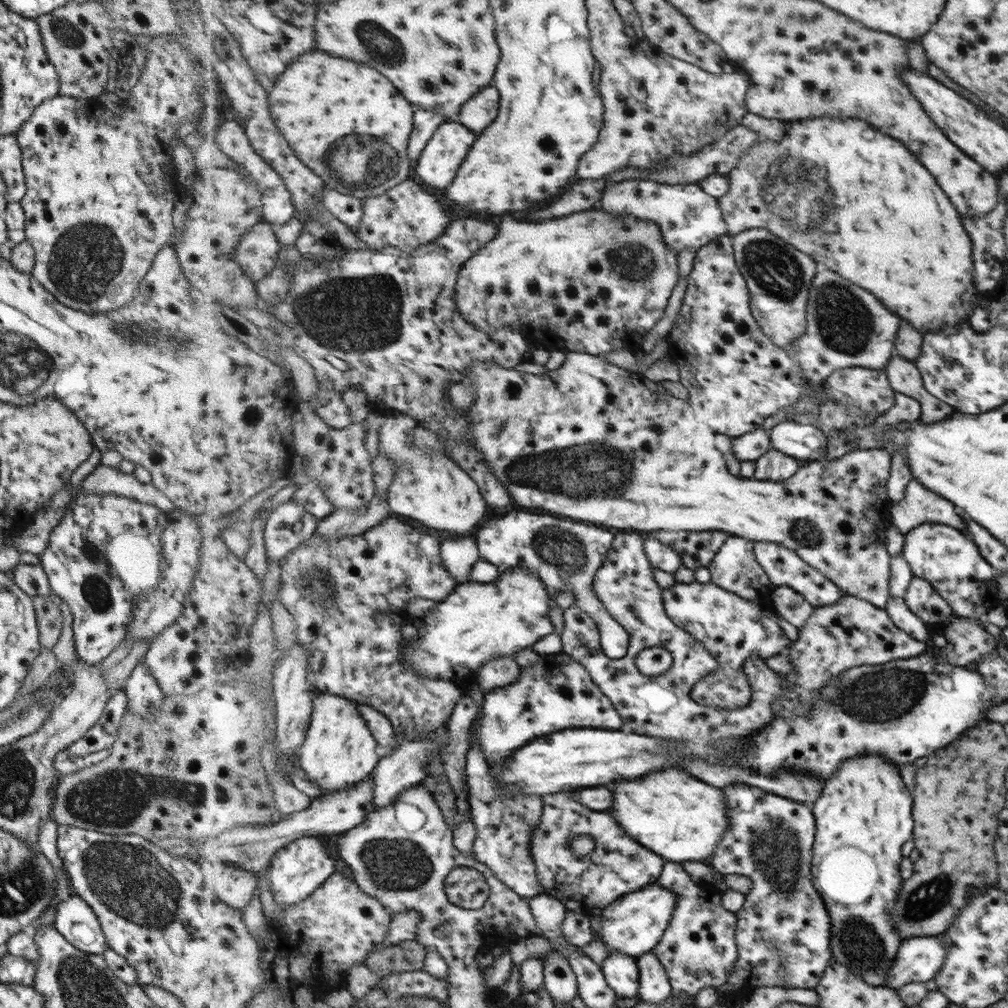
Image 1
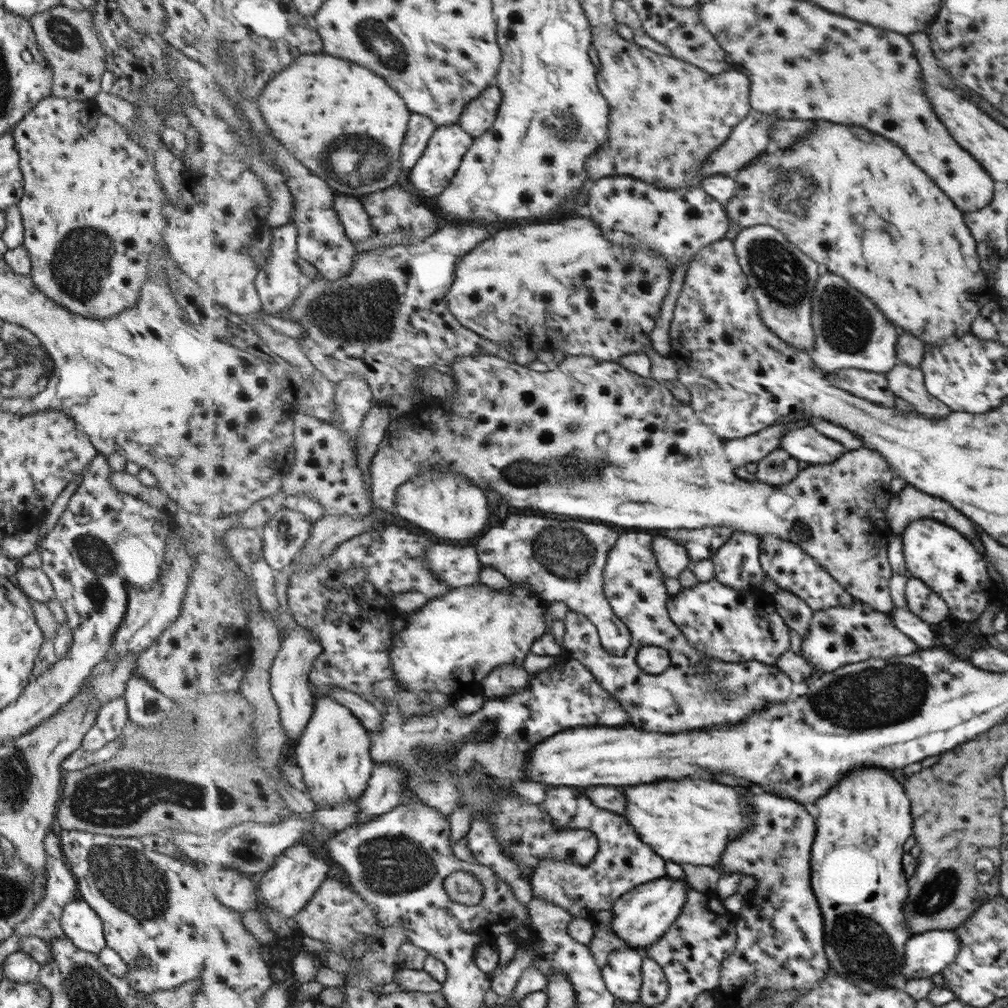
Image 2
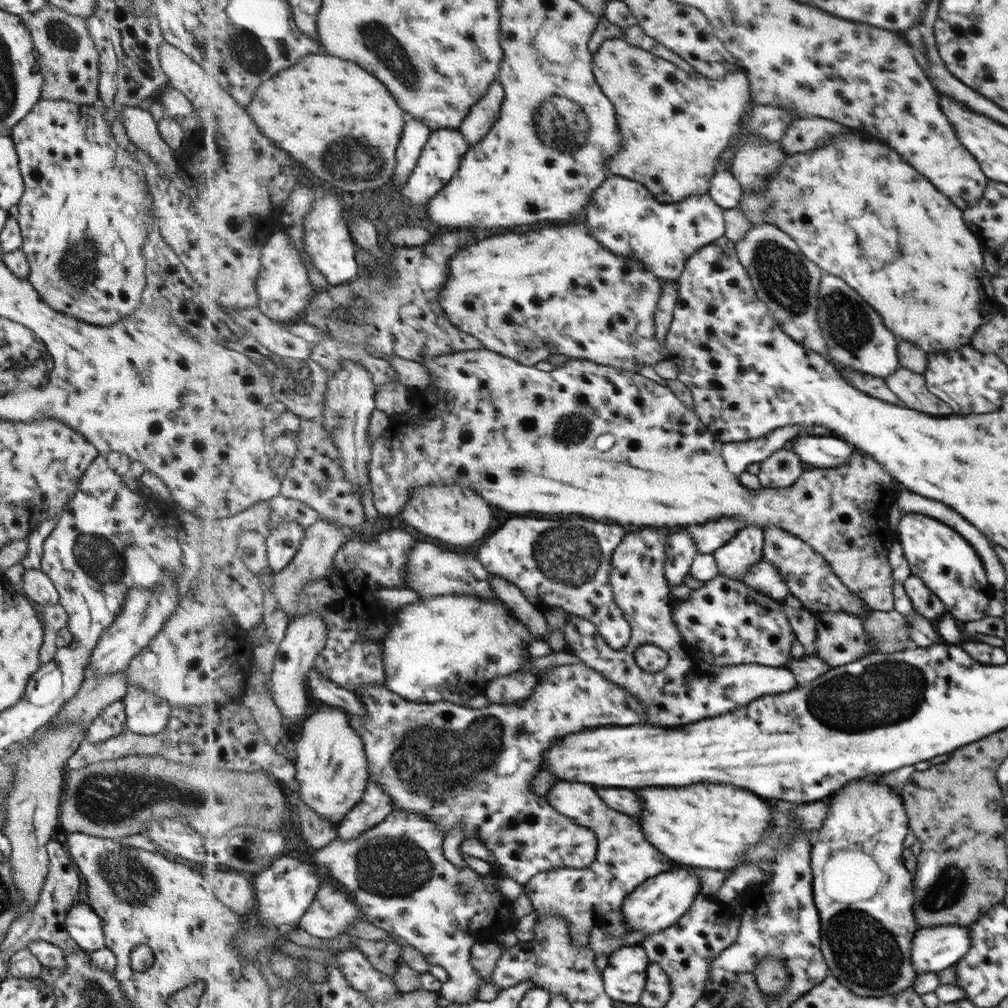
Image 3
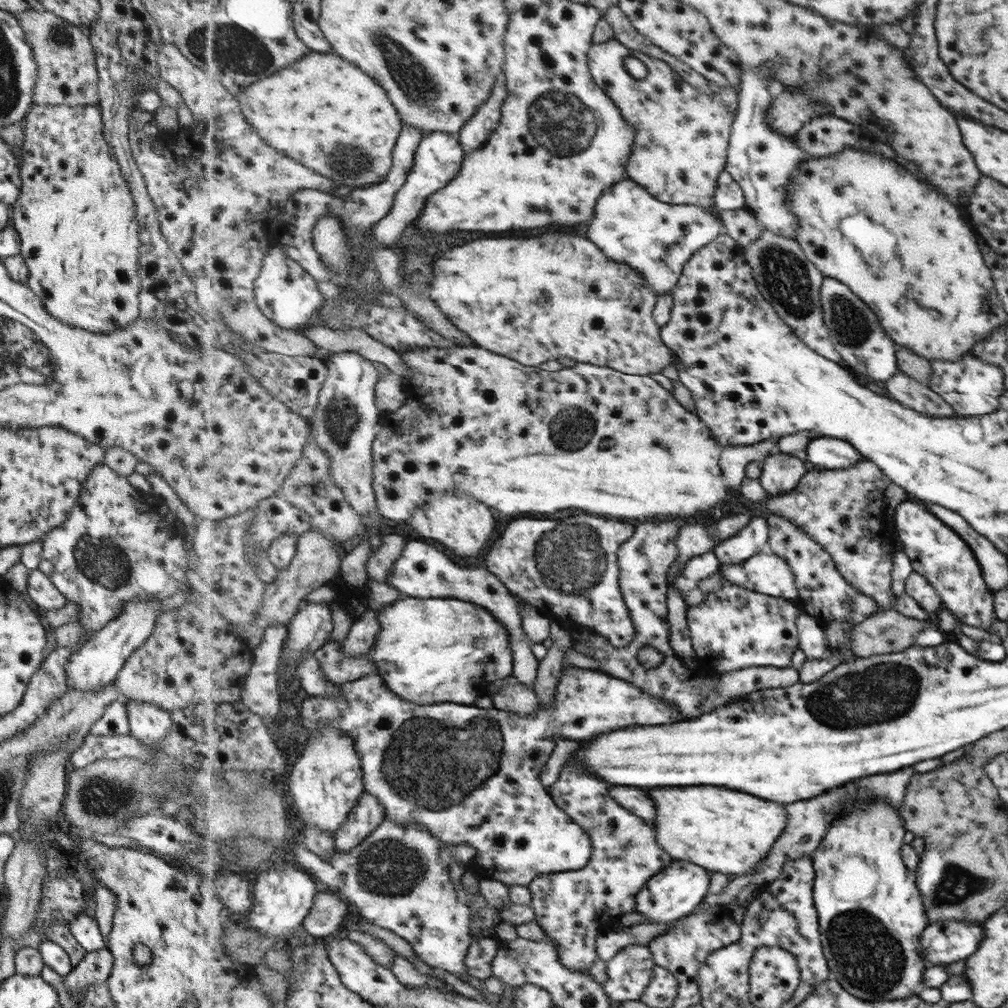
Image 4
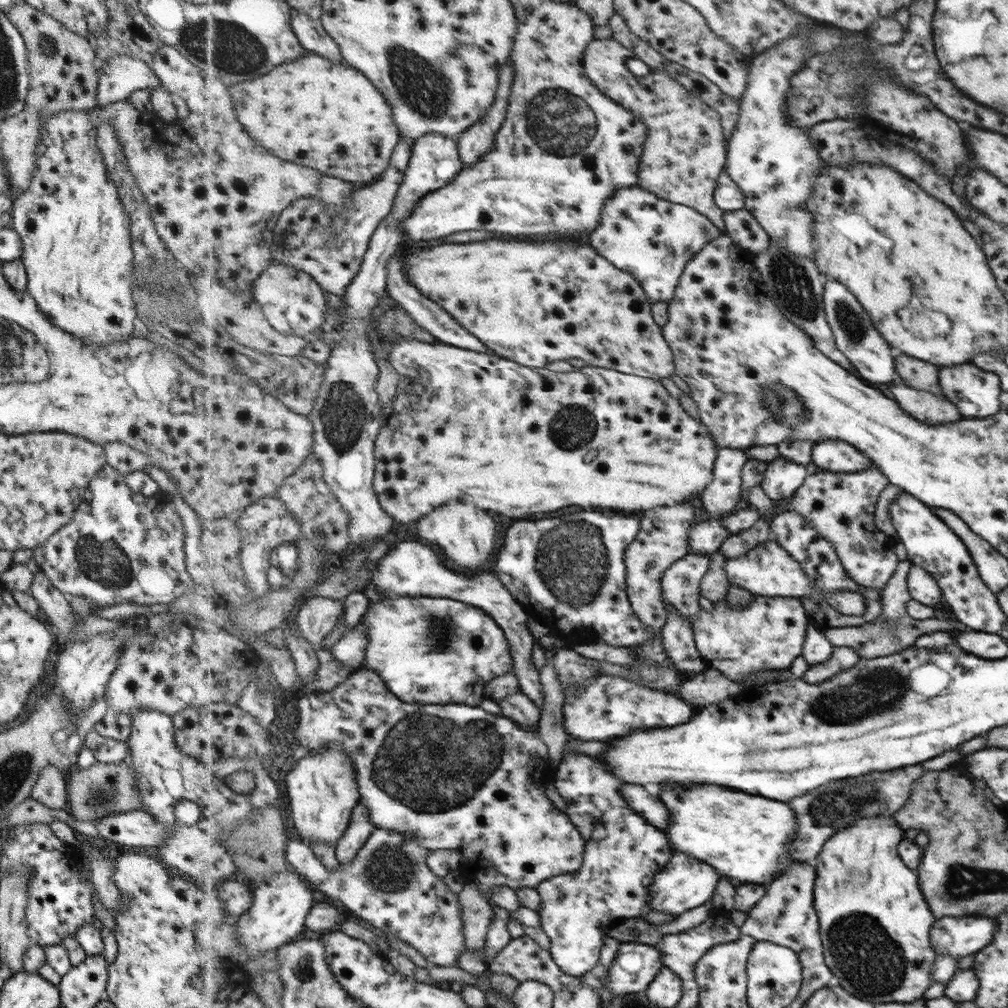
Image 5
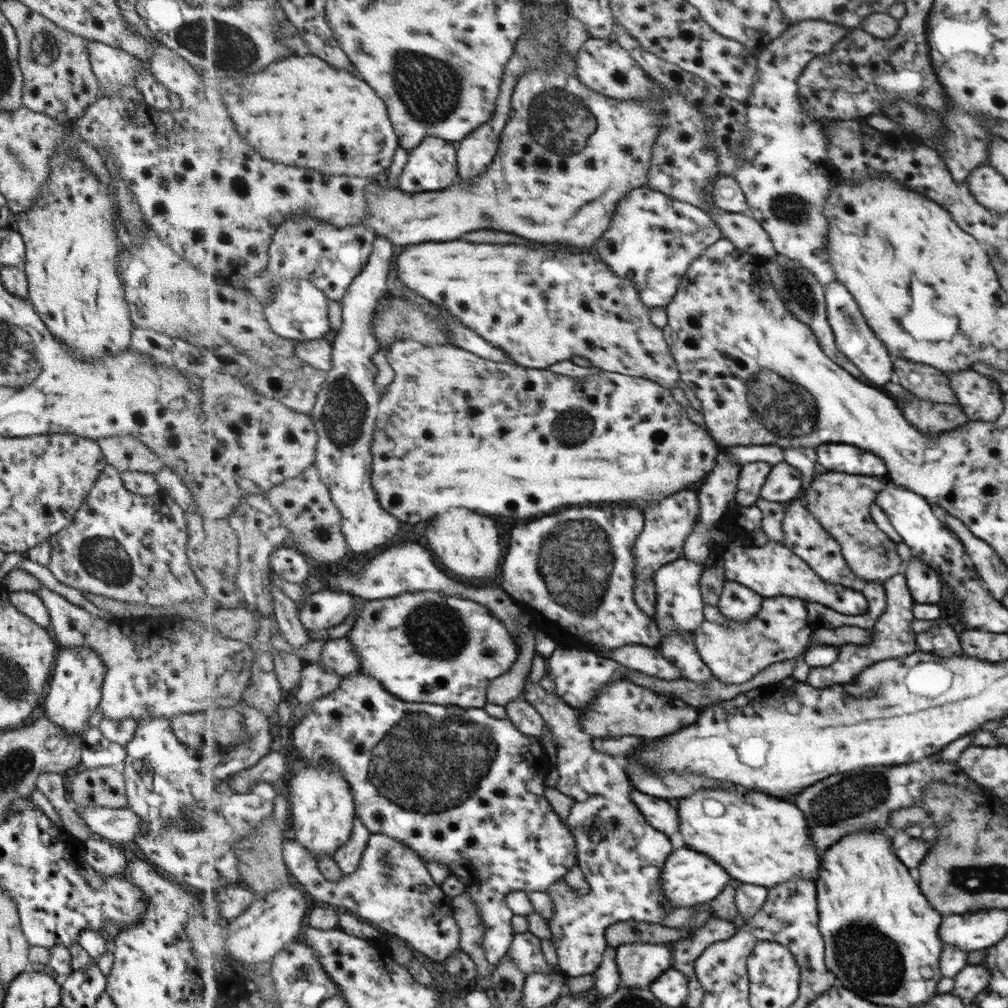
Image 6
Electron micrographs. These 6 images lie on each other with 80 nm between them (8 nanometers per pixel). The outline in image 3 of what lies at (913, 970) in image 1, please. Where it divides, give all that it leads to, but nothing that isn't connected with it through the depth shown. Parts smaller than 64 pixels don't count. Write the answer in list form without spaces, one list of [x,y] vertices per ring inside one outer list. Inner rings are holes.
[[[947,924],[917,929],[910,952],[913,970],[917,975],[939,972],[959,962],[970,944],[967,926]]]

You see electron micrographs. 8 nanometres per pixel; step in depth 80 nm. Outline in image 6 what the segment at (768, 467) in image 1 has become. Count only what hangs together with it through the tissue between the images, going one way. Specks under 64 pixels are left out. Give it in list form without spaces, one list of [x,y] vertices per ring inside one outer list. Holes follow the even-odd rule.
[[[787,461],[773,465],[765,484],[758,489],[758,495],[771,502],[787,502],[801,496],[804,490],[802,472]]]

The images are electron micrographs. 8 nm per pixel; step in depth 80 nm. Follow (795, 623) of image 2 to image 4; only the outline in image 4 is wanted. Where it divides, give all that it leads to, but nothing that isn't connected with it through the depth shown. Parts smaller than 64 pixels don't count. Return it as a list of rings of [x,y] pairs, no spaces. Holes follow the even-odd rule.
[[[801,610],[796,620],[799,629],[800,648],[809,660],[823,660],[831,655],[826,632],[819,620]]]

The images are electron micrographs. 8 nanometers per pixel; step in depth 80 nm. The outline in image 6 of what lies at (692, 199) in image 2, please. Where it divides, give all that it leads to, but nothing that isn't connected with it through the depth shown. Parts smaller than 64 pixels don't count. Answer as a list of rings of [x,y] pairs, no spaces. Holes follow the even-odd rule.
[[[642,187],[629,194],[628,198],[617,208],[611,228],[597,243],[594,252],[613,269],[613,272],[621,278],[630,280],[635,288],[639,289],[644,304],[652,310],[653,308],[666,308],[672,302],[692,262],[724,237],[721,228],[703,209],[674,200],[673,197],[655,189]]]

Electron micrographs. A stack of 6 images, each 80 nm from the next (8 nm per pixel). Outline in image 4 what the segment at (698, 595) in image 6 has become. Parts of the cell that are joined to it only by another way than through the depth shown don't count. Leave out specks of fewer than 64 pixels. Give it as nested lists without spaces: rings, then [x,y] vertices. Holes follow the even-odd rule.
[[[711,551],[699,556],[695,556],[687,562],[686,567],[682,570],[669,586],[673,585],[684,598],[684,594],[696,590],[701,580],[711,578],[722,568],[715,551]]]

